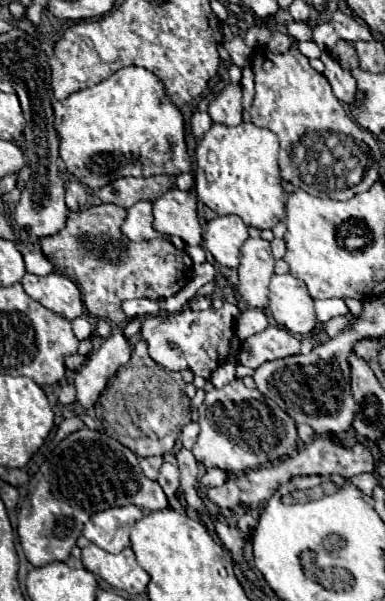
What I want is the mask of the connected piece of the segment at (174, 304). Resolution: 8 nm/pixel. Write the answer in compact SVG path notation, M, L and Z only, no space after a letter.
M179 293L179 295L173 295L173 297L169 297L169 299L163 299L161 305L163 305L165 311L175 313L175 311L181 311L181 309L187 305L187 299L189 299L189 297L183 297L183 299L181 299L181 293Z

